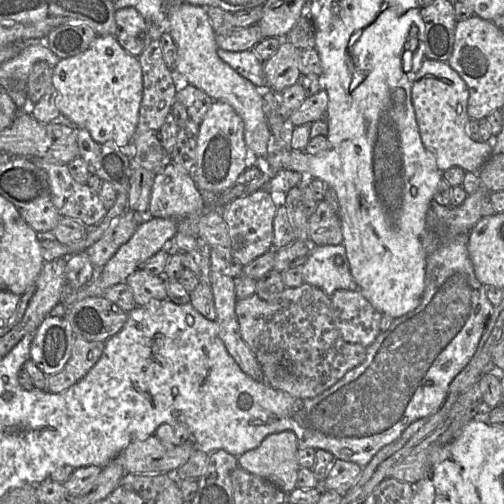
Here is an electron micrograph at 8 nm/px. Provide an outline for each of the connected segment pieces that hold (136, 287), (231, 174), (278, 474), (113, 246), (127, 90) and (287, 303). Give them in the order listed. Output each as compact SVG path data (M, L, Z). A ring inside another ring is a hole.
M138 268L126 279L138 306L151 301L168 299L165 276L156 276Z
M214 101L199 124L196 163L190 171L199 190L222 193L238 183L250 166L250 152L244 137L244 121L226 102Z
M286 430L268 435L261 444L237 457L239 467L264 478L285 493L297 487L300 469L298 442L294 432Z
M127 210L114 219L100 240L85 250L93 266L102 268L137 228L151 218L149 213Z
M98 35L84 52L60 59L52 70L52 86L57 91L56 106L61 119L78 128L86 129L100 144L125 147L133 141L143 97L143 74L136 56L128 53L113 35Z
M308 283L286 287L273 301L262 300L257 293L236 302L240 333L261 366L266 383L297 398L313 398L333 386L349 370L366 358L366 347L346 342L333 321L331 297Z

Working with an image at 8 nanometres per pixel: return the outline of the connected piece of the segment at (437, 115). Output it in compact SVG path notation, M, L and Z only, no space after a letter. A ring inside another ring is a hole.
M425 59L412 89L412 103L426 149L435 157L440 171L458 166L466 172L476 172L492 156L490 143L479 143L468 135L468 101L470 92L465 81L447 62Z

